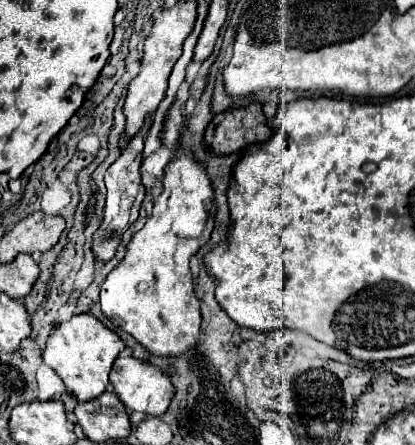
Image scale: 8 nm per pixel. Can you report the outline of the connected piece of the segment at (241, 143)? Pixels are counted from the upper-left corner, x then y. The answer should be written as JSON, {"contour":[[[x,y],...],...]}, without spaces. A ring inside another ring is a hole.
{"contour":[[[250,103],[240,109],[218,113],[206,129],[206,145],[218,155],[228,155],[250,143],[268,141],[272,135],[272,123],[266,121],[262,105]]]}

